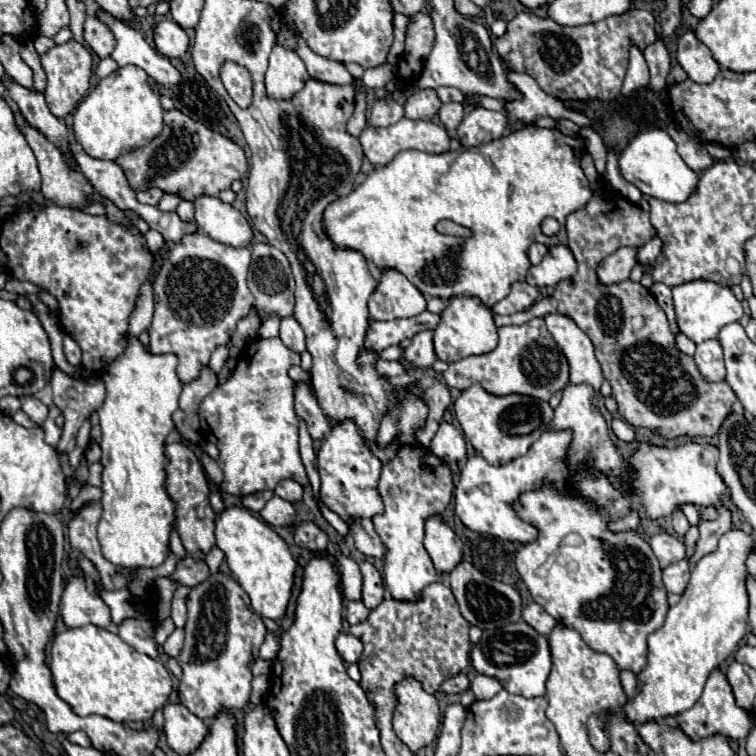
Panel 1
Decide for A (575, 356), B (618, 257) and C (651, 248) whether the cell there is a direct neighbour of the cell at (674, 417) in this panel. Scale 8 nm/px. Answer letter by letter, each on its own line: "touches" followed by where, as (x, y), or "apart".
A: touches (586, 336)
B: touches (608, 256)
C: touches (646, 241)

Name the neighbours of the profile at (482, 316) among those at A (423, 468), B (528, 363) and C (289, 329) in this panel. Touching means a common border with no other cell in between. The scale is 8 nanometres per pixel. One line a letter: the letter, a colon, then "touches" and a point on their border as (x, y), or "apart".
A: apart
B: touches (479, 354)
C: apart

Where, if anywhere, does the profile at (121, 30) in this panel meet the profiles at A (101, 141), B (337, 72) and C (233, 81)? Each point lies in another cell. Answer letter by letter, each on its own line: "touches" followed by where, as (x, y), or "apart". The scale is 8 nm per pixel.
A: touches (142, 70)
B: apart
C: apart

